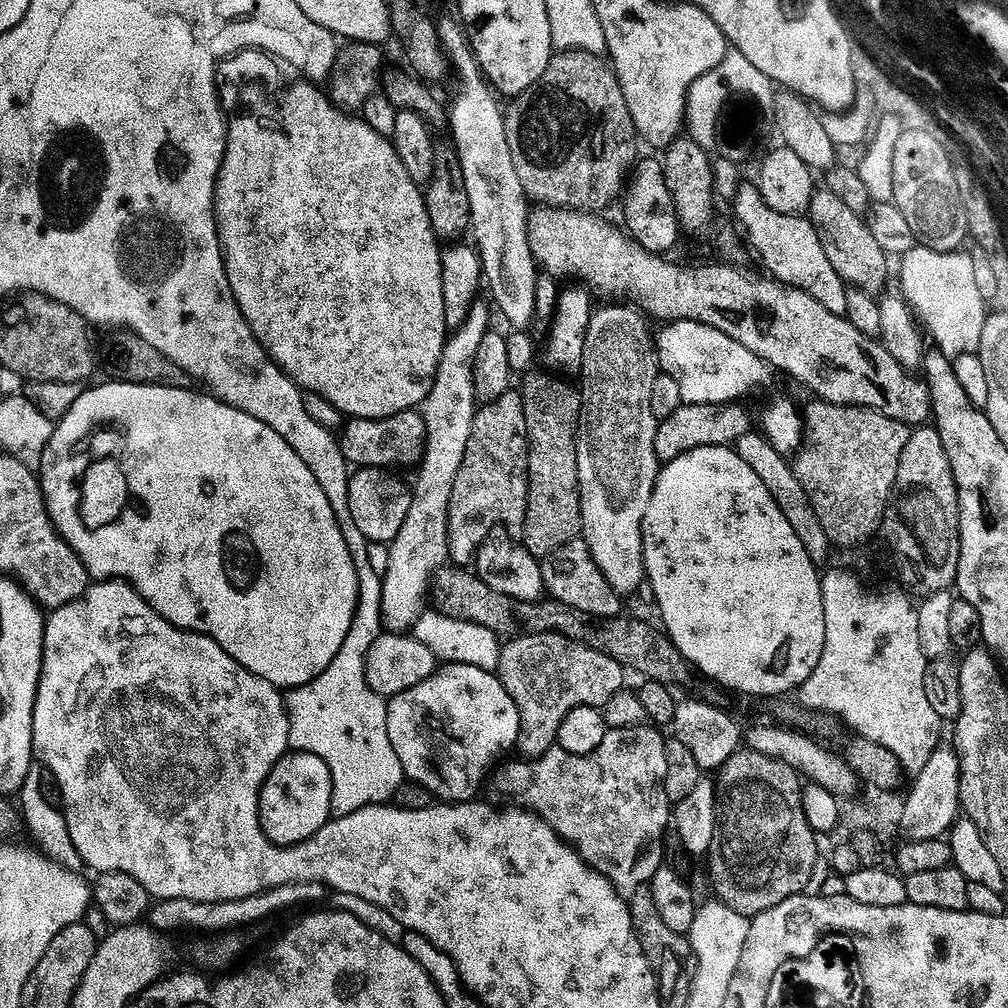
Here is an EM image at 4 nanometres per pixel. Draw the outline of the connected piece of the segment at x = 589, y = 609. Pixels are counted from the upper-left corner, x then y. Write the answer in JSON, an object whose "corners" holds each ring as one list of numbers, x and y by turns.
{"corners":[[583,538,571,540,566,546,562,546,543,565,543,569,547,595,573,608,577,613,585,617,588,615,613,618,625,611,623,600,625,597,596,564,596,559]]}

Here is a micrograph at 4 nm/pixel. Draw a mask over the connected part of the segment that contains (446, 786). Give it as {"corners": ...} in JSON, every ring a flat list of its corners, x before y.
{"corners":[[449,663,430,679,388,700,388,733,409,781,413,780,426,791,433,792,437,801,467,804,479,797,476,795,483,784,485,787,497,761,516,748,520,737,520,711,496,672,487,672,478,666]]}

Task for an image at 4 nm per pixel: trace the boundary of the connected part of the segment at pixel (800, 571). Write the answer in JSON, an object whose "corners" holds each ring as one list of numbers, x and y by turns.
{"corners":[[731,447,695,448,692,452,667,461,661,467,650,498,650,506,646,506,644,571,647,583,652,583,652,592,656,595,656,604,660,607,666,633,697,673,705,672,722,687,733,688,736,692,749,692,750,695,756,696,755,698,780,698,785,695,783,692,792,692,807,680,809,683,815,677,827,636,826,616,822,604,822,572,816,568,819,568,817,561,813,560,806,550,794,526,790,526,786,514,782,514,770,490,766,490,762,478,758,478,758,474,750,470,750,466,746,466,746,462,742,462,740,455]]}

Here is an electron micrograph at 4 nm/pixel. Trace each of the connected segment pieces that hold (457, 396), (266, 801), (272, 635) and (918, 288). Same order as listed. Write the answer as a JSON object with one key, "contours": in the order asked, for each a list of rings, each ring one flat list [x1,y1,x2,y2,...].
{"contours":[[[484,308,467,309,463,317,464,325,453,331,440,356,440,365,436,378,428,389,428,397,422,405,422,415,426,435,419,461,420,473,411,489,413,501,410,514,402,525,388,552,388,573,383,573,385,621,396,624,413,623,414,617,421,611,420,603,428,592,428,579,435,577,449,559,448,554,448,510,450,494,454,490,454,478,462,468,462,458,466,456,466,446,470,444,470,434,474,430,474,418,478,401,474,390,474,364,478,346,482,338,490,331,488,312]],[[289,751,288,755,276,763,264,784,264,789,260,791,260,823,264,825,264,833,268,839,280,848,292,848,295,844,309,843,329,827,328,819,333,819,333,816,332,775,326,762,309,752]],[[119,379,100,384,97,388,85,387,85,392,81,391,75,397,66,415,55,425,49,444,39,457,40,487,44,489,44,499,48,502,48,510,61,536,79,556,86,557,93,581,123,580,135,586,140,595,176,628,211,636,243,668,249,668,254,675,270,681,281,690,300,688,310,683,315,676,326,671,330,662,334,662,338,650,342,650,342,642,346,642,358,599,356,571,350,550,316,476,269,424,264,424,248,412,231,408,224,401,200,390,173,387,167,383]],[[918,244,906,254,901,255,899,262,901,264,898,284,901,288,901,293,906,297,915,319,934,338,937,343,935,345,939,348,939,351,950,358,955,358,962,351,978,347,984,333,988,309,986,309,984,300,984,290,976,282,974,260,971,253,966,250,939,252,929,245]]]}

